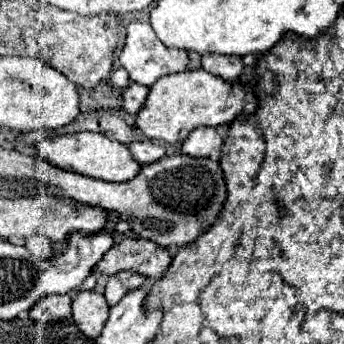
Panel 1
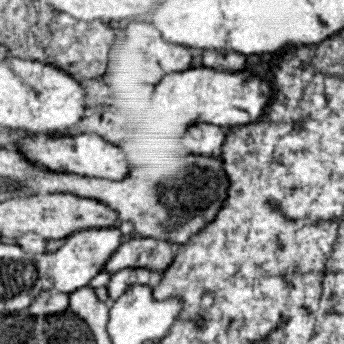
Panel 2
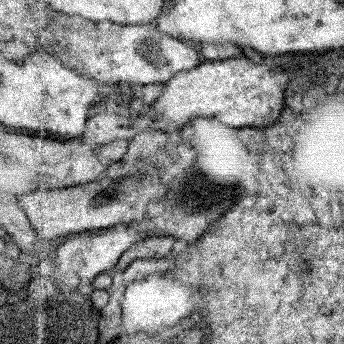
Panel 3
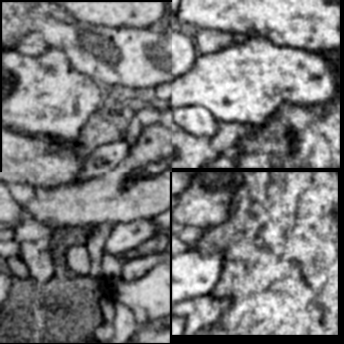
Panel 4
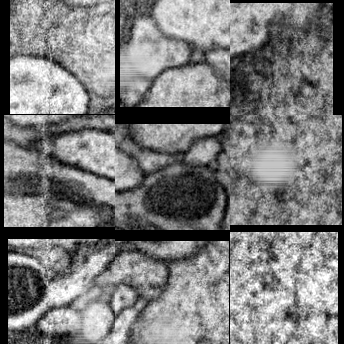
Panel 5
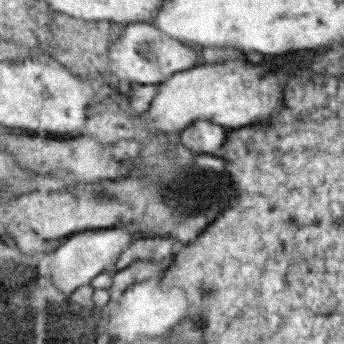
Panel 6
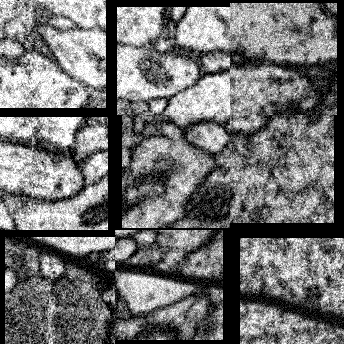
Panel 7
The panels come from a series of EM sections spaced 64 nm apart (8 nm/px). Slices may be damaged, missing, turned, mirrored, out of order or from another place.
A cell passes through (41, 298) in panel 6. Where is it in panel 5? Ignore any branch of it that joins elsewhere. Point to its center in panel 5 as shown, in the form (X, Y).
(62, 321)

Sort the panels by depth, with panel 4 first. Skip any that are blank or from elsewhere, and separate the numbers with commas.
4, 7, 3, 6, 2, 1, 5

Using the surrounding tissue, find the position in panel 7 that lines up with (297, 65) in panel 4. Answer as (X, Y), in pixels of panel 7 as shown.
(292, 82)

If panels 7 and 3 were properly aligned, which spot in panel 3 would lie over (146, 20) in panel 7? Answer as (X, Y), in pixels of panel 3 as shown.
(147, 1)

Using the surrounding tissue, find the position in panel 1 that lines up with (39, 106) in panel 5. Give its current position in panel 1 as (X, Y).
(30, 107)

